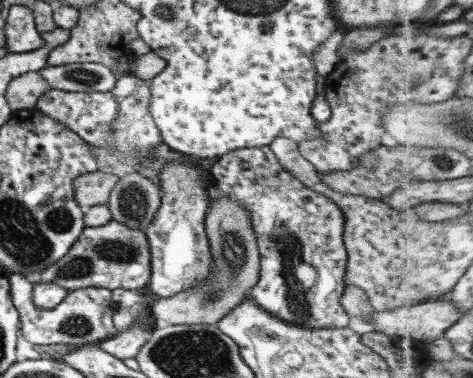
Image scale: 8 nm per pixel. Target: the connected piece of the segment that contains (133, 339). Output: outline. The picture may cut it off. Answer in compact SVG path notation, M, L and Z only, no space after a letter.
M142 300L137 304L142 308L138 311L132 326L129 329L119 330L115 337L107 338L99 343L103 351L119 360L134 359L151 333L150 305L144 305Z

